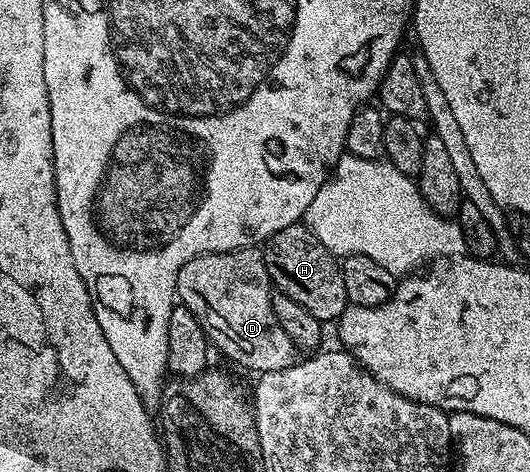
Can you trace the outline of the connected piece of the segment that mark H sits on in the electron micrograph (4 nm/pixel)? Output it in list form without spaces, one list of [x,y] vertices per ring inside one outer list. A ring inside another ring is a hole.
[[[304,223],[283,226],[270,236],[263,255],[269,269],[269,282],[276,291],[287,294],[322,322],[340,320],[345,309],[350,307],[347,289],[343,287],[343,274],[338,257],[326,250],[323,242]],[[269,248],[269,249],[268,249]]]

